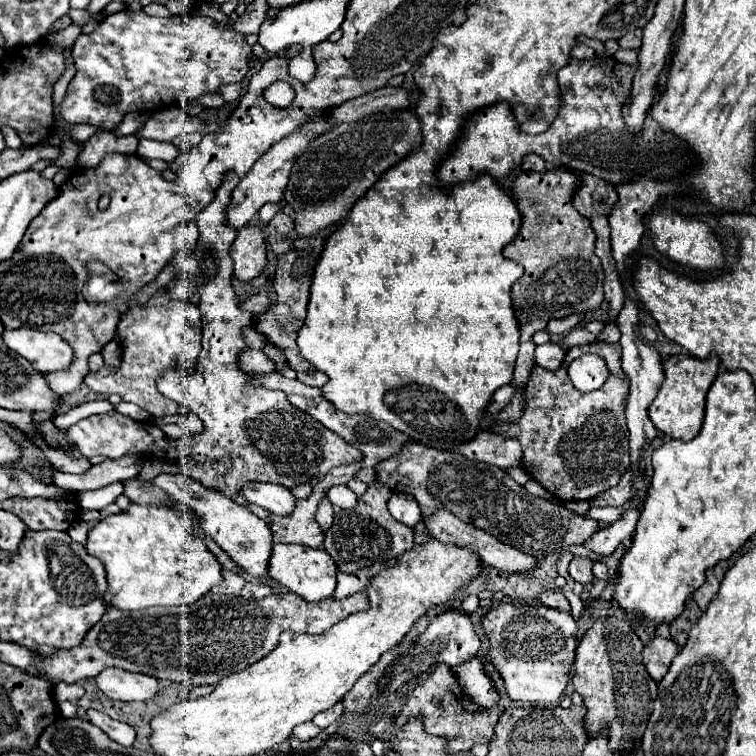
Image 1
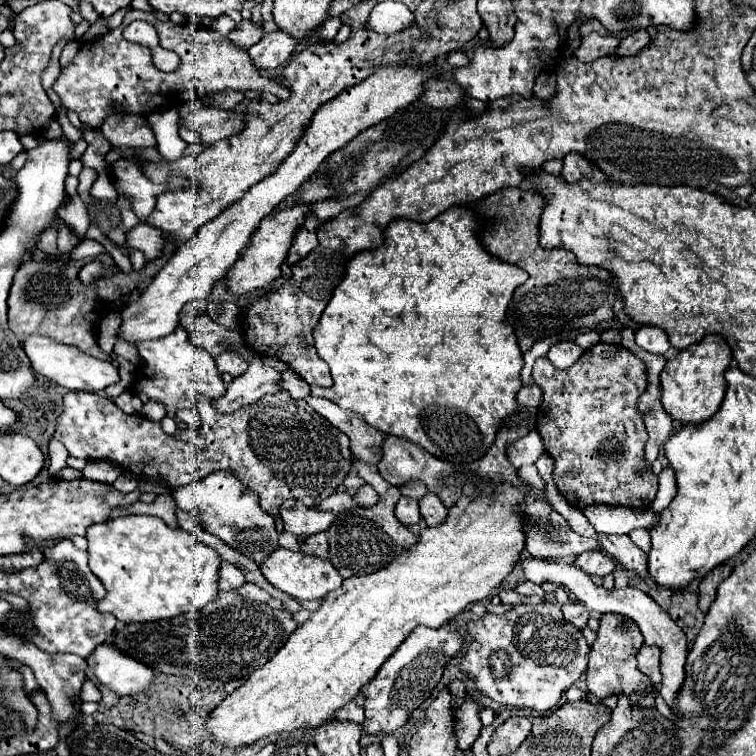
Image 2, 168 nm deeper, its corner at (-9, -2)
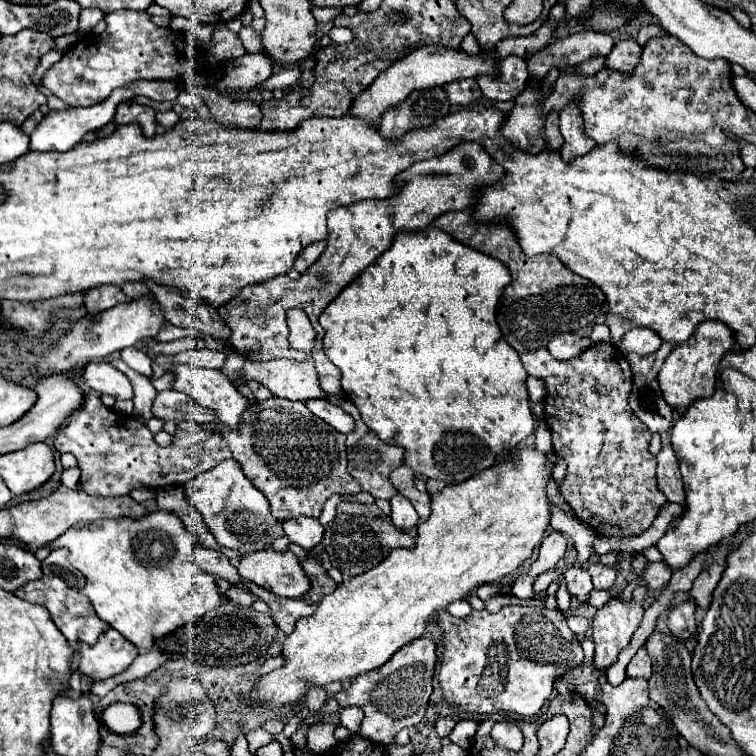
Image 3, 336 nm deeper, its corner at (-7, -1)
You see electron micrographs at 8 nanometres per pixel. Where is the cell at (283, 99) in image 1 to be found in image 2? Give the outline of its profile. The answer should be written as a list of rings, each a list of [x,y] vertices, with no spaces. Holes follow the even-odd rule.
[[[129,11],[123,23],[117,29],[111,29],[107,35],[97,39],[93,45],[83,43],[73,63],[61,71],[59,79],[53,85],[55,93],[61,97],[63,105],[75,111],[91,129],[99,129],[103,121],[113,115],[113,107],[123,107],[129,115],[151,115],[163,107],[175,107],[181,103],[181,95],[185,91],[197,93],[199,97],[209,93],[221,93],[227,89],[233,91],[267,91],[273,93],[277,99],[285,101],[289,97],[289,89],[279,85],[273,79],[263,79],[249,57],[249,51],[231,43],[225,35],[211,27],[199,27],[197,31],[177,25],[173,21],[159,21],[155,19],[153,11]],[[143,19],[157,29],[159,45],[163,49],[171,49],[181,57],[181,65],[173,73],[159,71],[151,61],[151,49],[129,43],[123,39],[123,29],[135,21]]]

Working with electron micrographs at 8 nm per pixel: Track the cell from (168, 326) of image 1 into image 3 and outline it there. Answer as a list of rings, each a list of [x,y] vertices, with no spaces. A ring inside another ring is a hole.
[[[179,364],[171,370],[175,374],[175,382],[173,382],[173,390],[179,390],[183,394],[187,394],[193,402],[211,408],[215,412],[215,416],[219,418],[219,422],[223,422],[229,428],[237,428],[239,426],[239,418],[241,414],[247,410],[247,398],[229,382],[229,378],[219,372],[219,370],[207,370],[207,368],[193,368],[193,366],[185,366]]]

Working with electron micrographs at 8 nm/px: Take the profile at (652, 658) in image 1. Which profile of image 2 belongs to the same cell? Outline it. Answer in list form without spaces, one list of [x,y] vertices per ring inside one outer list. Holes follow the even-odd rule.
[[[643,645],[639,655],[637,655],[637,663],[639,663],[639,669],[651,677],[651,681],[655,685],[661,683],[663,675],[661,675],[661,649],[659,647],[649,647],[649,645]]]

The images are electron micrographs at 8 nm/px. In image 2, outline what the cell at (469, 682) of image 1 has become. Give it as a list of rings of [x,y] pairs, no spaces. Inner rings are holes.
[[[465,695],[463,705],[455,713],[455,717],[457,717],[455,733],[457,733],[457,745],[461,751],[469,749],[473,745],[473,741],[477,739],[479,729],[483,727],[481,719],[479,719],[481,711],[483,711],[483,705],[477,703],[471,695]]]

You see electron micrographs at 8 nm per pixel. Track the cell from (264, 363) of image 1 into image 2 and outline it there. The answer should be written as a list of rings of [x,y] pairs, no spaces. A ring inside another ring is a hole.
[[[225,351],[223,355],[219,355],[215,359],[215,363],[221,373],[229,373],[233,377],[239,377],[249,367],[249,361],[243,355],[239,355],[237,351]]]

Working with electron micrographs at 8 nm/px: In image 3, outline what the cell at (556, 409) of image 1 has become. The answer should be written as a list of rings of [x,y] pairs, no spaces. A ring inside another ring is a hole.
[[[595,344],[591,348],[587,348],[583,354],[579,354],[577,358],[569,358],[569,360],[555,360],[547,348],[541,348],[541,350],[533,350],[533,352],[525,352],[521,354],[521,362],[527,370],[529,376],[535,376],[535,378],[541,378],[547,386],[547,398],[545,398],[545,422],[547,426],[551,428],[551,434],[553,434],[553,450],[559,452],[565,460],[567,460],[567,476],[563,480],[563,486],[561,486],[561,496],[565,498],[565,502],[571,506],[573,514],[587,526],[591,526],[595,530],[595,534],[599,536],[619,536],[619,538],[631,538],[631,536],[639,536],[641,532],[645,532],[655,516],[659,514],[659,510],[667,504],[667,498],[665,494],[657,488],[657,474],[655,474],[655,468],[657,468],[657,458],[649,452],[649,440],[651,440],[651,432],[649,428],[633,414],[633,410],[629,408],[629,396],[631,396],[631,384],[633,384],[633,376],[631,376],[631,368],[625,360],[625,356],[621,354],[621,350],[617,350],[617,346],[613,344]]]

